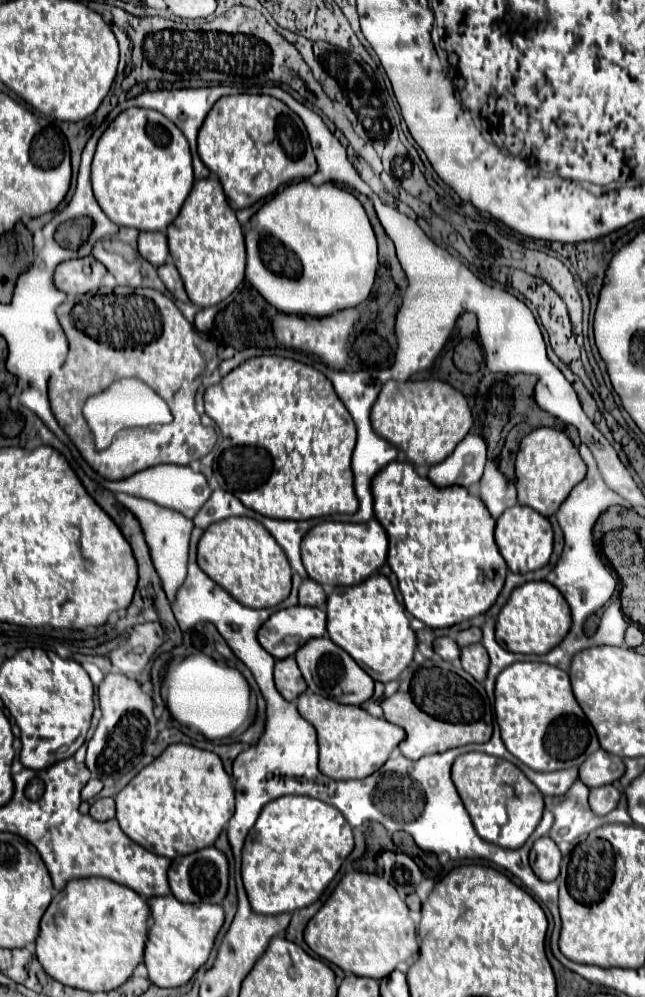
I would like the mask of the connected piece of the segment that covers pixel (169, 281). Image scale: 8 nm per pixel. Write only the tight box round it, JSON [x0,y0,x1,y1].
[158,261,188,303]

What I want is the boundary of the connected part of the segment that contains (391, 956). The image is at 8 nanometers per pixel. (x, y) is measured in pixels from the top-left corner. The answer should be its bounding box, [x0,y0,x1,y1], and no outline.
[304,871,418,979]

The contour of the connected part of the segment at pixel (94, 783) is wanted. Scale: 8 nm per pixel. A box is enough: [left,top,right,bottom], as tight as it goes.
[81,777,103,801]

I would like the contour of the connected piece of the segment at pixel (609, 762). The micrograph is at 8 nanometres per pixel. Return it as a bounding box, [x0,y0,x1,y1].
[580,749,626,787]

